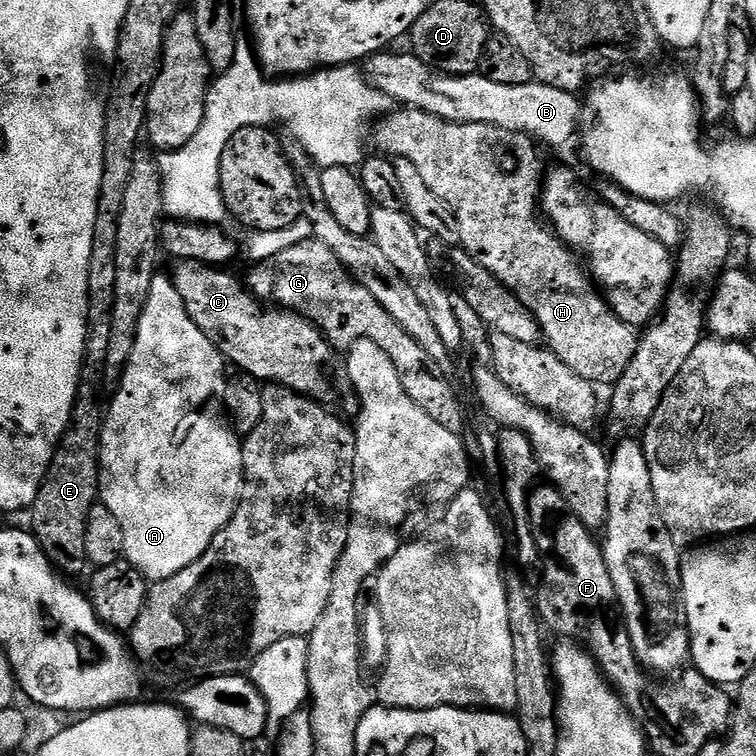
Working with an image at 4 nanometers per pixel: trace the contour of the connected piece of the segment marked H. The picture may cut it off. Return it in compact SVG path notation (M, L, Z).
M400 106L379 117L375 127L375 151L389 158L410 158L410 162L418 166L426 186L430 186L430 190L434 190L434 194L438 194L438 198L442 198L442 202L454 210L455 231L460 232L459 243L464 251L470 254L470 258L474 258L474 262L478 262L478 266L490 270L498 282L510 288L532 311L540 327L543 343L550 351L562 358L562 362L566 362L574 374L586 378L594 385L611 386L618 378L622 378L626 366L630 366L636 353L637 333L626 322L622 322L618 314L614 314L586 271L581 257L567 244L563 244L542 219L538 211L538 201L542 196L542 171L540 156L536 153L537 141L523 134L511 137L512 148L520 155L520 169L511 176L504 172L499 158L495 156L500 143L506 140L505 133L489 124L451 124L449 120L438 118L420 108Z

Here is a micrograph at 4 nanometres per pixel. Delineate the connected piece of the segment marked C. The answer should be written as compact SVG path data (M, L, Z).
M181 260L175 266L170 275L178 294L182 294L182 302L186 302L186 314L214 342L229 365L237 364L241 373L258 381L280 384L308 396L341 417L357 415L360 399L347 375L342 374L341 365L339 368L332 364L328 368L334 349L315 324L289 309L262 306L248 291L245 281L231 276L223 267L193 260Z

